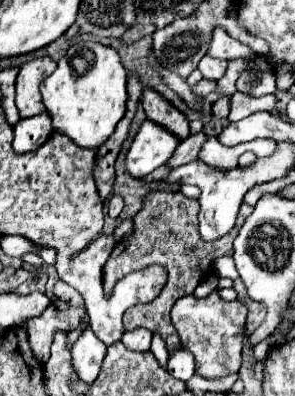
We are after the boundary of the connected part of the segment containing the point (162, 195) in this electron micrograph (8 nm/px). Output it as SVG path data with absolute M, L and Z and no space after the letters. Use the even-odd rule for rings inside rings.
M155 190L149 192L143 200L141 210L133 216L135 220L135 232L131 238L127 238L127 242L119 242L113 248L111 258L105 264L103 270L103 286L105 292L111 292L113 286L127 274L131 274L133 270L143 270L151 264L159 264L167 270L167 282L161 290L161 294L143 306L137 308L129 308L123 316L123 326L127 332L135 330L135 328L147 328L153 334L163 336L163 340L167 342L167 350L175 352L181 348L181 340L171 324L169 312L173 308L173 304L181 298L187 296L195 290L195 286L207 278L209 274L213 274L213 262L221 256L231 256L233 254L233 240L235 234L241 230L245 218L253 212L253 206L249 204L241 204L239 216L237 216L237 224L235 228L225 234L223 238L215 240L215 242L203 242L199 236L199 200L197 198L185 198L181 192L171 192L171 190Z

